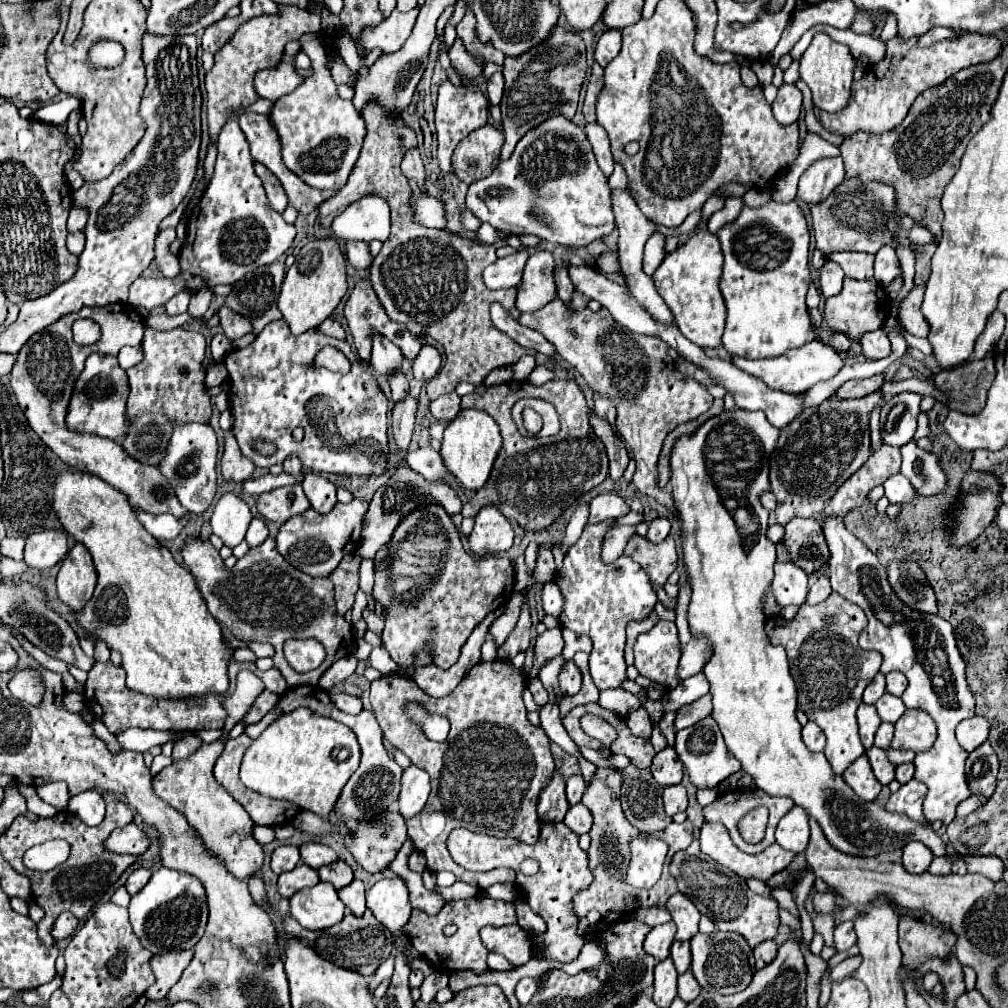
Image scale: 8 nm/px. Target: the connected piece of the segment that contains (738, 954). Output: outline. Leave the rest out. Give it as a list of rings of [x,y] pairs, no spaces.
[[[717,931],[711,935],[697,933],[691,939],[691,971],[705,991],[721,991],[721,993],[739,993],[743,991],[753,975],[755,975],[755,957],[751,953],[749,943],[745,943],[745,937],[733,931]]]

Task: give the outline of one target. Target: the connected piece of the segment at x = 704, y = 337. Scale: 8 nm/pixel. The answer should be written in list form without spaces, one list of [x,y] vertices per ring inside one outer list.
[[[699,229],[689,237],[683,247],[675,249],[673,253],[667,253],[659,269],[653,273],[657,293],[663,297],[663,301],[675,315],[677,327],[689,341],[697,343],[699,347],[715,349],[721,345],[721,335],[727,319],[727,307],[719,291],[721,271],[723,253],[719,239],[707,229]]]

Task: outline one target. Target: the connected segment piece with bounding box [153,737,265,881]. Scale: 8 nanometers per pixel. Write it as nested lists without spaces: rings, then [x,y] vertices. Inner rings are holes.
[[[225,737],[209,745],[203,743],[201,749],[197,749],[197,753],[189,757],[189,761],[173,761],[169,767],[161,769],[153,777],[153,791],[161,801],[187,817],[189,825],[201,837],[205,849],[209,849],[209,853],[221,859],[225,869],[233,877],[247,881],[261,871],[265,855],[263,847],[253,837],[255,823],[249,819],[249,813],[245,813],[245,809],[237,801],[233,801],[233,797],[213,777],[213,765],[223,751],[223,743]]]

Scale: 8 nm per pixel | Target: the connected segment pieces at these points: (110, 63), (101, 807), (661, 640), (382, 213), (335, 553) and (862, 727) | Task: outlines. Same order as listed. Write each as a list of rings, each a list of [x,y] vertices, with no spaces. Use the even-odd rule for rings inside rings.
[[[109,39],[95,41],[93,47],[89,49],[89,63],[95,67],[115,69],[123,63],[123,59],[125,59],[125,49],[117,41],[109,41]]]
[[[83,791],[69,799],[67,811],[77,815],[85,825],[99,825],[105,817],[105,799],[99,791]]]
[[[661,621],[649,633],[641,633],[633,645],[633,653],[635,667],[641,675],[661,683],[667,691],[679,683],[677,663],[681,649],[675,623]]]
[[[367,195],[351,203],[335,217],[333,233],[343,241],[385,241],[391,233],[391,211],[387,201]]]
[[[353,499],[345,505],[337,503],[327,515],[319,515],[315,509],[307,509],[305,513],[291,517],[277,533],[277,551],[295,569],[313,577],[329,577],[341,563],[343,555],[357,549],[361,537],[361,521],[367,513],[367,505],[369,503],[363,499]]]
[[[861,703],[857,709],[857,723],[859,723],[859,735],[861,735],[861,743],[865,749],[873,747],[873,737],[877,727],[881,725],[881,719],[875,711],[875,705],[867,705]]]

